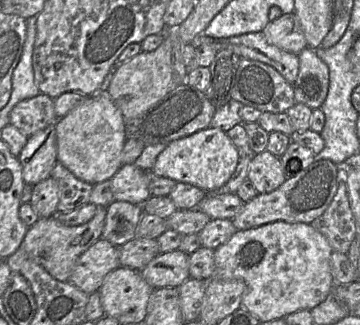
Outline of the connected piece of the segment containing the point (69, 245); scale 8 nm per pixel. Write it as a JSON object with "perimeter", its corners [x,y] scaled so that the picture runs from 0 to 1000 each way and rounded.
{"perimeter":[[[269,634],[261,668],[236,689],[183,695],[153,668],[108,671],[78,702],[56,766],[64,766],[103,812],[117,818],[150,858],[192,868],[200,834],[222,785],[283,729],[297,640]]]}

